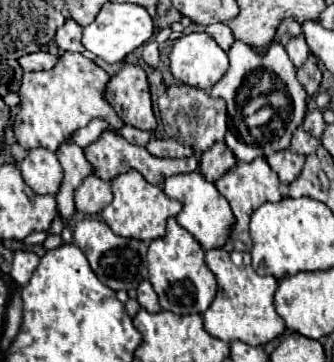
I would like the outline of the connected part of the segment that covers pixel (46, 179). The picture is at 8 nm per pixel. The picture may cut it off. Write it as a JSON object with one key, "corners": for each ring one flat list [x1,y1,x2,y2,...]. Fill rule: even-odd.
{"corners":[[30,149,24,161,20,163,20,171,24,181,40,195,46,193,58,193,62,183,62,165,58,163,58,157,44,149]]}

